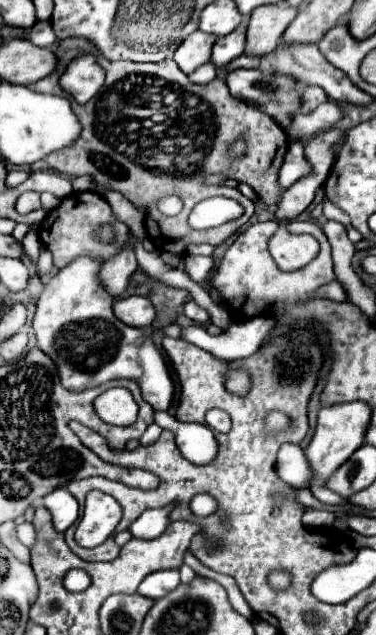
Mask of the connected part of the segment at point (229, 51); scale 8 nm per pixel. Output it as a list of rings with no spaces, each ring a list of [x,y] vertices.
[[[243,18],[243,22],[237,26],[237,30],[233,30],[227,36],[217,38],[215,46],[213,46],[213,54],[211,54],[211,62],[219,68],[219,78],[225,78],[225,66],[243,54],[245,50],[245,34],[247,34],[247,18]]]

